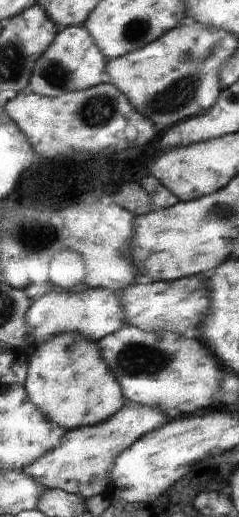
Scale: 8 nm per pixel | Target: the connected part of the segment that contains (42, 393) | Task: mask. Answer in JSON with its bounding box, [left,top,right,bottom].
[26,333,127,431]

